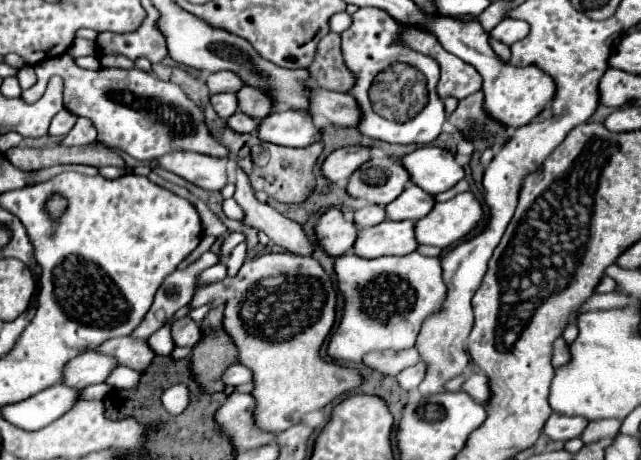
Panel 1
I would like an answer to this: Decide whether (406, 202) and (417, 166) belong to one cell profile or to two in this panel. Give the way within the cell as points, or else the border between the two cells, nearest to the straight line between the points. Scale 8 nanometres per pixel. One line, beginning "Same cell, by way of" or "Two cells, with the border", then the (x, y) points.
Two cells, with the border (409, 183), (419, 186), (422, 190), (424, 190), (424, 192), (427, 192), (428, 194), (434, 196)

